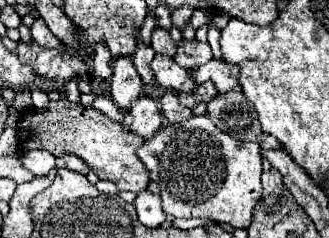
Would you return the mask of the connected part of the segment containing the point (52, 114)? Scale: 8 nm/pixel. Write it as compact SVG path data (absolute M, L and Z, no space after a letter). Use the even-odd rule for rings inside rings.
M66 100L50 102L44 110L24 110L18 118L18 140L20 150L48 150L54 156L64 152L80 156L90 170L98 174L100 180L110 180L118 186L120 192L144 192L150 184L150 174L146 166L136 156L140 144L144 144L142 136L136 136L126 124L110 120L106 114L94 108L86 108L80 104L72 104Z

